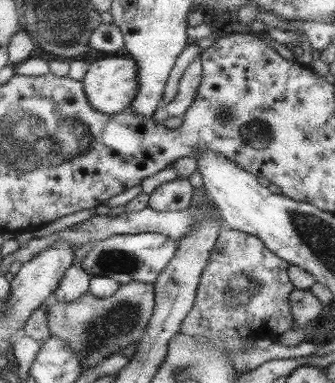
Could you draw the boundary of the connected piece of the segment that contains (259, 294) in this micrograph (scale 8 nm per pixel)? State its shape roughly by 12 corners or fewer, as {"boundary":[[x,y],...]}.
{"boundary":[[221,228],[182,331],[272,339],[295,327],[289,261]]}

